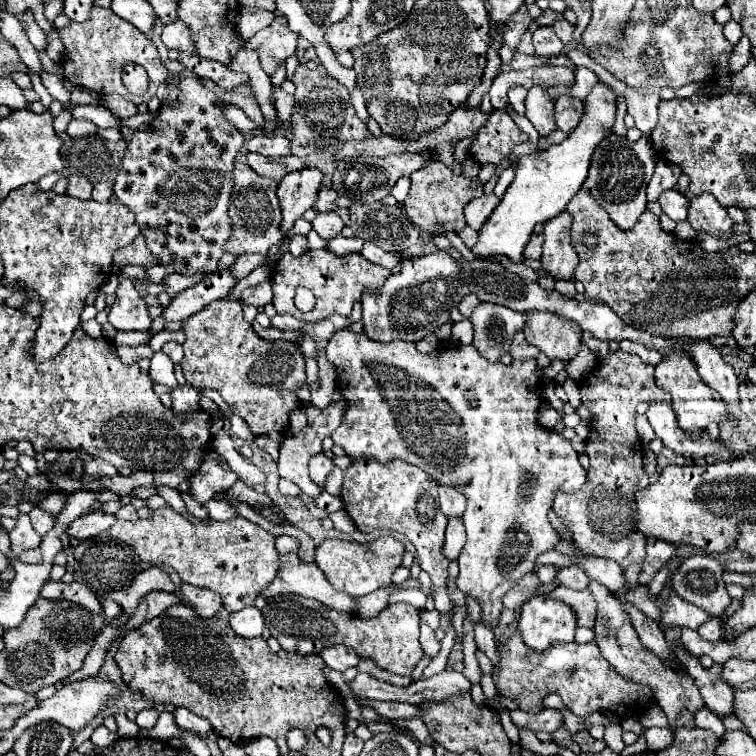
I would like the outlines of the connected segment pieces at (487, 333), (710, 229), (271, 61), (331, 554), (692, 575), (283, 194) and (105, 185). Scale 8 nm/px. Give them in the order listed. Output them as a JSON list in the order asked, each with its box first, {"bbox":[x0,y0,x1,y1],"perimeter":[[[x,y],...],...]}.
[{"bbox":[470,302,524,362],"perimeter":[[[482,302],[470,316],[474,326],[474,340],[472,344],[484,358],[490,362],[498,362],[502,354],[510,350],[512,338],[516,332],[524,328],[524,314],[508,310],[506,306],[496,306]]]},{"bbox":[688,194,734,238],"perimeter":[[[700,194],[690,202],[688,222],[696,232],[706,232],[716,238],[728,238],[734,234],[734,220],[724,206],[712,194]]]},{"bbox":[246,16,298,74],"perimeter":[[[278,16],[268,28],[256,32],[256,36],[246,42],[246,48],[258,52],[266,74],[274,74],[278,64],[296,52],[296,40],[298,36],[288,28],[288,20]]]},{"bbox":[316,536,404,596],"perimeter":[[[382,536],[370,544],[346,542],[346,540],[326,540],[316,548],[316,566],[324,572],[328,582],[350,596],[366,596],[378,588],[392,584],[392,574],[400,566],[404,554],[404,544],[394,536]]]},{"bbox":[672,554,732,616],"perimeter":[[[694,554],[692,558],[686,558],[672,576],[672,590],[686,602],[720,616],[732,602],[722,572],[724,568],[716,560]]]},{"bbox":[278,168,322,234],"perimeter":[[[304,168],[284,176],[278,184],[278,198],[282,210],[282,232],[286,234],[302,214],[316,204],[316,196],[322,184],[322,172]]]},{"bbox":[92,182,112,202],"perimeter":[[[100,182],[94,186],[92,200],[96,202],[108,202],[112,198],[112,182]]]}]

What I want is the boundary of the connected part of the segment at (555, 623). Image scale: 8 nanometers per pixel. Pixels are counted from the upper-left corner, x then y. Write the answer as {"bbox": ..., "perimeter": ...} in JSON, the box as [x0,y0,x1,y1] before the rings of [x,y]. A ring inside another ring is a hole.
{"bbox":[518,596,576,652],"perimeter":[[[538,596],[522,606],[518,630],[530,650],[544,652],[554,642],[574,640],[576,616],[564,602]]]}

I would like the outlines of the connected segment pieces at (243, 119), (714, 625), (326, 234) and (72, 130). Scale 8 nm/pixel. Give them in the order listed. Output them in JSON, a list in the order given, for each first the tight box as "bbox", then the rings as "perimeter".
[{"bbox":[224,104,262,132],"perimeter":[[[226,104],[224,114],[232,120],[232,124],[236,124],[236,126],[240,128],[240,132],[260,132],[260,130],[262,130],[254,120],[250,120],[250,118],[244,114],[244,110],[240,110],[240,108],[232,106],[232,104]]]},{"bbox":[698,618,722,642],"perimeter":[[[712,618],[710,622],[702,624],[698,628],[698,634],[704,638],[704,640],[710,640],[710,642],[718,642],[720,640],[720,634],[722,634],[722,624],[718,618]]]},{"bbox":[312,212,344,240],"perimeter":[[[318,212],[318,216],[312,220],[312,228],[324,238],[324,240],[332,240],[334,236],[338,236],[344,228],[342,218],[336,212]]]},{"bbox":[66,120,98,138],"perimeter":[[[72,120],[66,132],[68,132],[72,138],[86,138],[86,136],[96,134],[96,130],[98,130],[98,126],[92,124],[92,122],[88,122],[88,120]]]}]

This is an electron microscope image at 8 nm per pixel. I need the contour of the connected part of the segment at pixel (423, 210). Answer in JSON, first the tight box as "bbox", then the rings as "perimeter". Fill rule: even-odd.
{"bbox":[404,162,482,234],"perimeter":[[[428,162],[428,166],[422,166],[412,176],[410,194],[404,200],[404,208],[412,222],[422,228],[428,234],[440,234],[444,230],[456,232],[466,226],[464,220],[464,206],[482,194],[482,184],[476,178],[464,178],[454,176],[450,168],[446,168],[442,162]]]}

